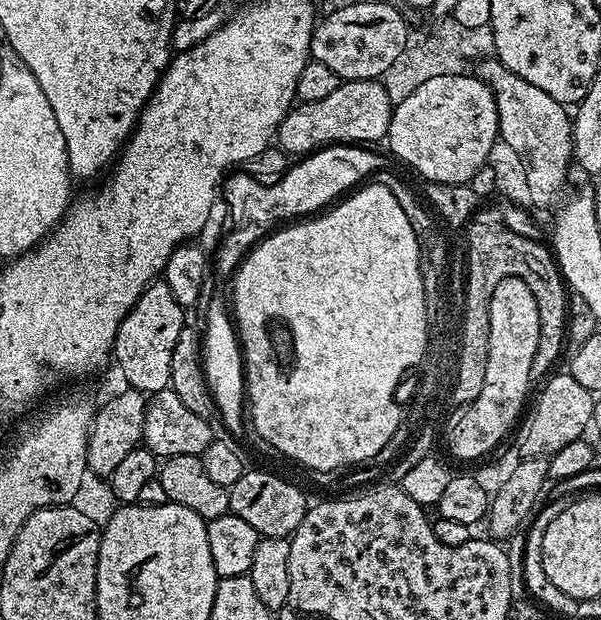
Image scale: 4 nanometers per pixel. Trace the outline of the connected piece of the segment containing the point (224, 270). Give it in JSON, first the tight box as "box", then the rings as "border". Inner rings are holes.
{"box":[214,143,386,278],"border":[[[341,143],[317,149],[315,153],[297,160],[300,162],[297,165],[295,162],[278,183],[256,188],[255,196],[250,197],[255,206],[251,208],[249,215],[240,221],[242,223],[237,229],[229,228],[214,250],[214,273],[216,269],[218,276],[231,278],[250,250],[259,245],[261,240],[269,236],[270,231],[275,230],[281,223],[323,210],[329,203],[359,186],[365,180],[364,176],[367,178],[376,170],[383,170],[386,163],[378,154],[371,153],[368,149],[371,148],[361,147],[356,143]]]}

